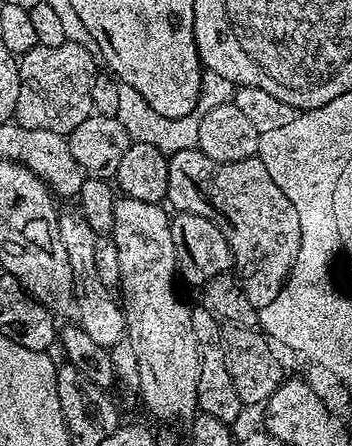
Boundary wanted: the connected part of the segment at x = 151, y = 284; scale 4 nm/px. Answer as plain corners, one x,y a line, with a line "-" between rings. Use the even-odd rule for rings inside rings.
126,196
120,197
115,203
115,225
113,227
113,237
117,244
117,256
121,264
121,272
119,280
121,283
121,291
123,290
123,298
121,294
121,305
123,312
127,316
127,333
125,337
133,344
133,349
137,354
137,370
139,371
138,393
143,393
143,402
156,414
163,424
173,424
176,427
186,427
195,418
199,410
199,401
197,400
197,380
199,379
199,349
197,348
197,340
193,332
193,320
191,319
192,307
186,306
179,299
179,294
175,291
175,282
177,283
177,267
175,265
175,249
173,248
173,232
171,231
171,218
168,211
164,209
158,202
146,202
145,200
135,200

